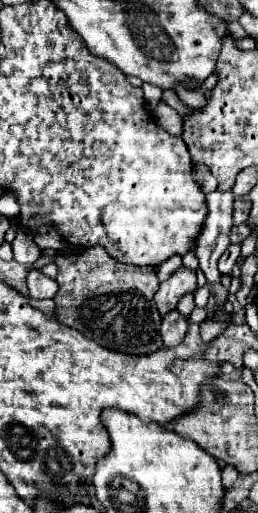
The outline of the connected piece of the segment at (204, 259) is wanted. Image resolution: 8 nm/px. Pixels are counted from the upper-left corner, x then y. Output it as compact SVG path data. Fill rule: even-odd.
M211 191L207 193L207 207L209 215L205 219L205 227L201 235L197 237L195 255L199 259L199 269L205 273L207 281L213 283L213 289L217 291L217 311L215 317L223 317L221 307L227 297L227 289L219 285L221 273L217 269L219 257L229 247L229 235L233 229L233 191Z

